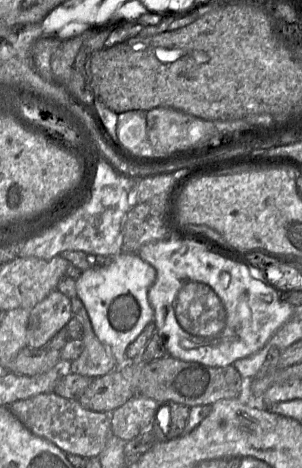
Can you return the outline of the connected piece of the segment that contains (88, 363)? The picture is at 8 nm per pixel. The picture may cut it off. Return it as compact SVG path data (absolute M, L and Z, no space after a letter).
M78 297L69 299L71 301L72 316L77 317L83 325L82 341L84 350L77 359L64 364L65 370L91 378L109 374L116 368L116 361L110 348L102 343L94 333L82 301Z

